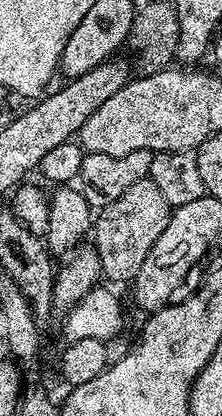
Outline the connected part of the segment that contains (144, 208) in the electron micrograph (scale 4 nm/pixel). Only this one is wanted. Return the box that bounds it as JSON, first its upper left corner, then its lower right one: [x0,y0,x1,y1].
[93,179,173,282]

